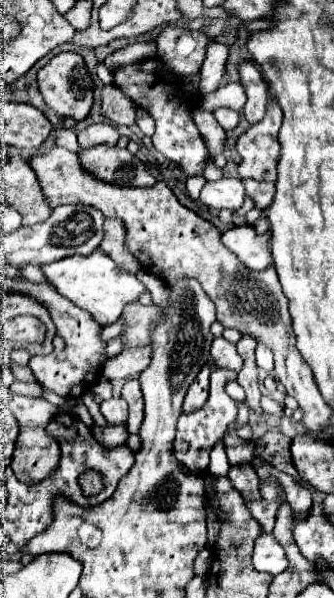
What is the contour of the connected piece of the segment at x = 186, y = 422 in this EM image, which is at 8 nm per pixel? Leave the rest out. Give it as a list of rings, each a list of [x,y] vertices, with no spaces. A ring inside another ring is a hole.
[[[214,367],[212,377],[210,377],[210,397],[206,401],[206,405],[198,411],[192,413],[182,413],[178,419],[178,435],[174,441],[174,455],[178,461],[182,461],[192,473],[204,473],[210,465],[210,449],[214,447],[214,443],[218,439],[222,439],[222,435],[226,433],[228,425],[234,423],[236,419],[236,401],[230,399],[224,391],[228,381],[236,381],[238,373],[236,371],[228,371],[222,367]]]

